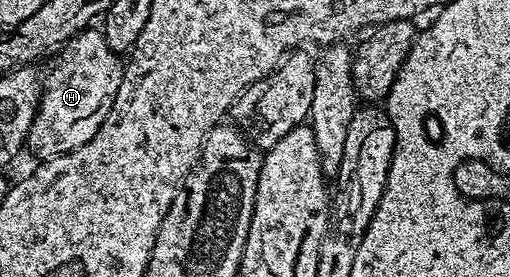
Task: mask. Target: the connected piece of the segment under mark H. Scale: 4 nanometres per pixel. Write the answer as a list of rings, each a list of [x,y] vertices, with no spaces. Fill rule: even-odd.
[[[89,28],[75,34],[69,42],[63,43],[62,49],[52,60],[48,75],[45,78],[43,75],[42,78],[40,103],[36,106],[36,115],[30,124],[26,143],[27,153],[32,153],[36,160],[47,160],[56,158],[59,154],[69,154],[71,150],[76,150],[82,144],[86,144],[86,140],[90,140],[94,132],[98,132],[102,120],[106,120],[124,75],[125,63],[121,55],[114,53],[108,47],[103,29],[100,28]]]

